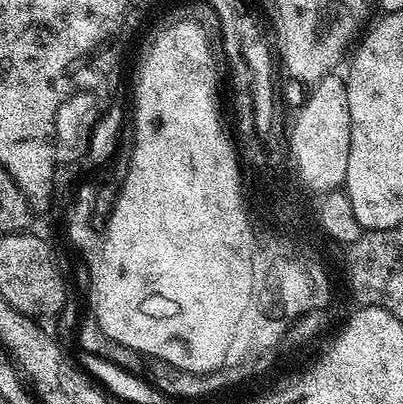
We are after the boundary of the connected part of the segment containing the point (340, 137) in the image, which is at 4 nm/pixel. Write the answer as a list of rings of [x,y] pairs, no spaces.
[[[343,76],[323,77],[307,100],[308,108],[301,114],[295,132],[294,148],[300,162],[300,170],[306,174],[309,184],[317,188],[333,186],[339,190],[346,179],[346,167],[350,163],[350,103],[348,87]]]

